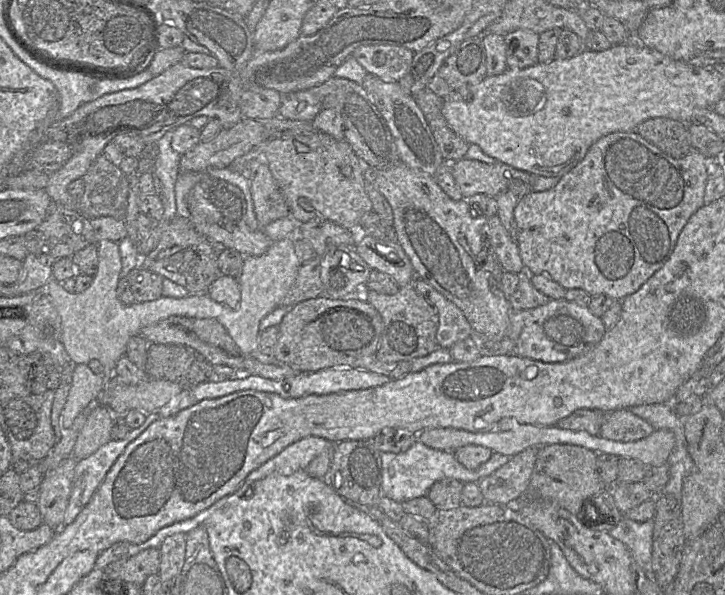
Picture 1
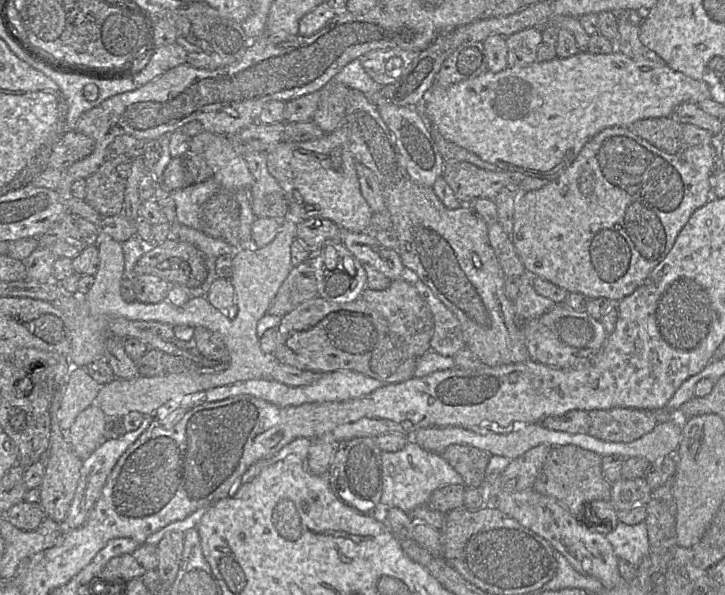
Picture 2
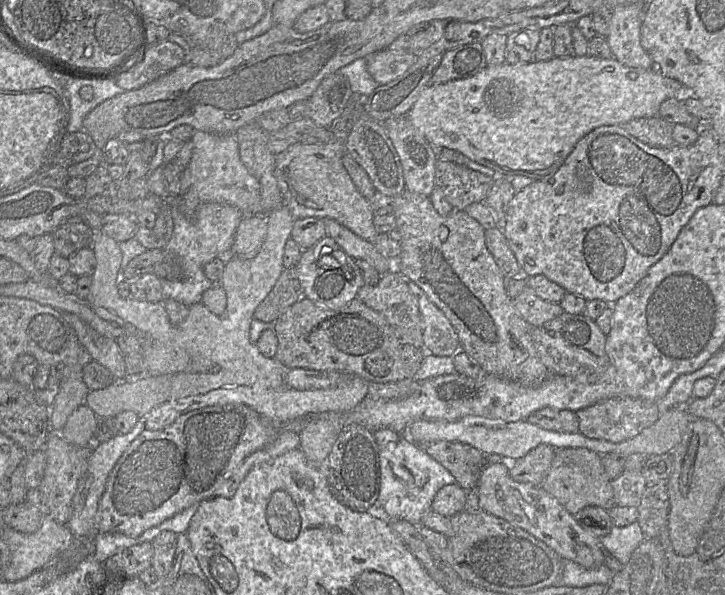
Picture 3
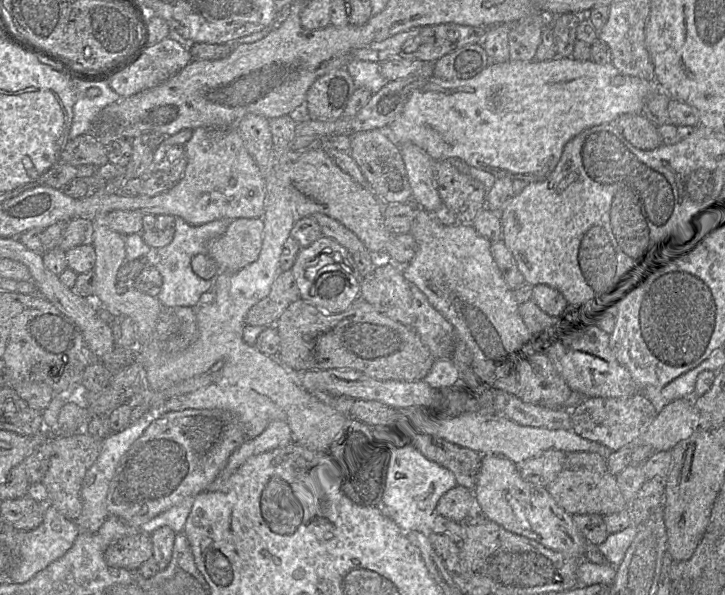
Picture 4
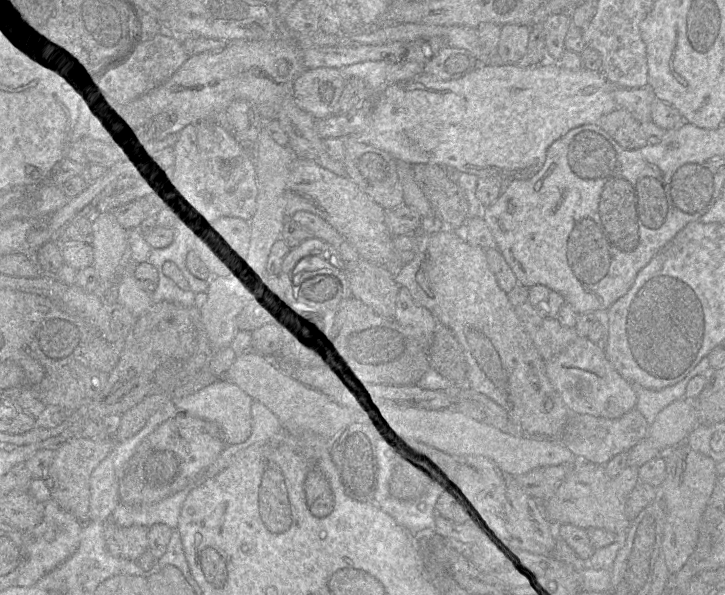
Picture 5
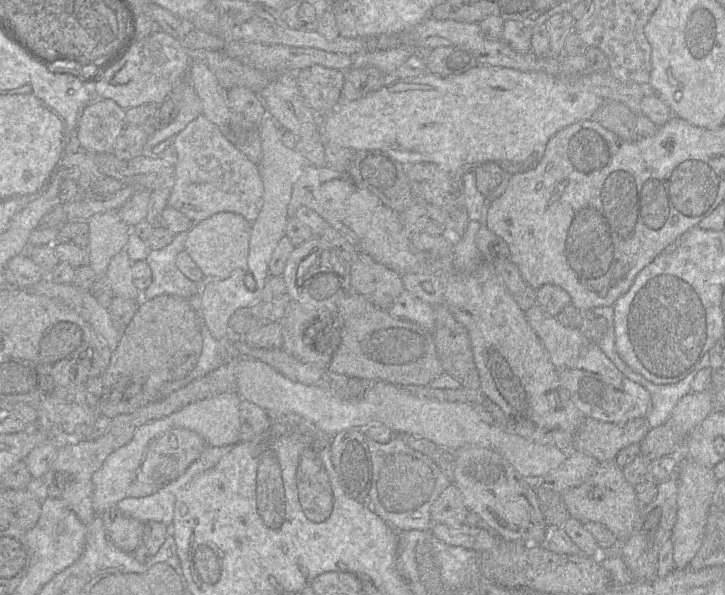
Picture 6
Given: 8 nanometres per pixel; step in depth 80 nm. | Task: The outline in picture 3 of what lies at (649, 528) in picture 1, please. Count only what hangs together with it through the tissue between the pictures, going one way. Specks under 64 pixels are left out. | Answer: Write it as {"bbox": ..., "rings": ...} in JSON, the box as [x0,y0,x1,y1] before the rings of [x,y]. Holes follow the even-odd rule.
{"bbox":[600,522,644,566],"rings":[[[634,522],[626,527],[613,526],[611,532],[600,541],[605,552],[615,557],[624,566],[644,539],[639,523]]]}

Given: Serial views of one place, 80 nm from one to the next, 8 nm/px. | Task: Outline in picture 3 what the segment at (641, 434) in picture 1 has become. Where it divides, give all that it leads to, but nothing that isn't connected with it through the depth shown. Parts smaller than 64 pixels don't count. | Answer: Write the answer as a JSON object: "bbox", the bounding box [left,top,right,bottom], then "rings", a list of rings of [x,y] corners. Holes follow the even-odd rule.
{"bbox":[575,396,660,443],"rings":[[[626,396],[612,397],[575,411],[579,420],[579,432],[588,438],[621,443],[629,440],[660,417],[656,402]]]}

